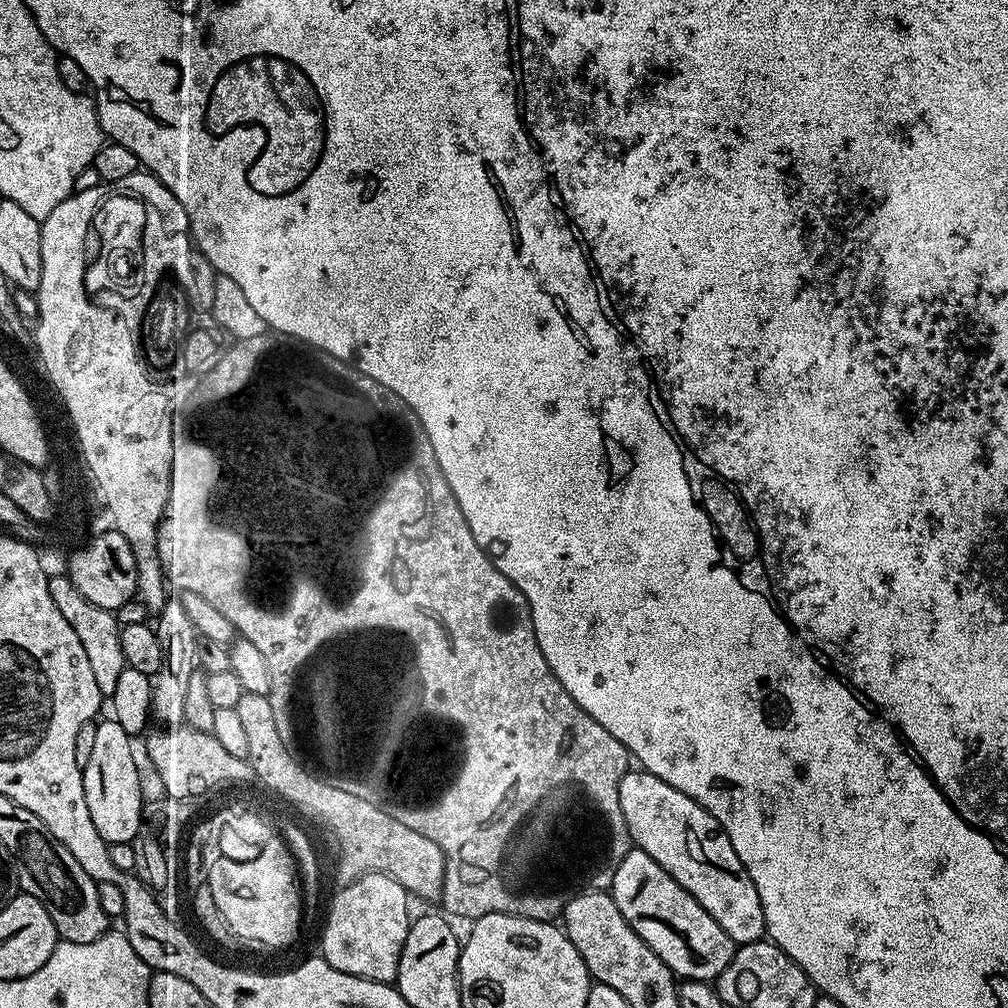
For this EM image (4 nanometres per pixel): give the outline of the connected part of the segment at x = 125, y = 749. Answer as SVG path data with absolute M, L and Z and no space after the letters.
M115 718L101 719L94 730L94 747L90 762L84 770L86 807L98 834L107 844L133 843L140 835L140 815L146 803L146 795L140 789L140 768L136 765L136 752L132 749L133 737L118 726Z

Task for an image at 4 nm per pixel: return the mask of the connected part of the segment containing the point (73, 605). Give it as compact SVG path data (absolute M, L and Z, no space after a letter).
M67 574L49 575L48 589L50 598L54 598L54 606L58 606L62 618L66 618L66 622L70 622L70 626L74 626L74 634L78 634L78 639L82 641L82 650L86 650L86 659L90 661L94 679L98 681L101 697L111 698L118 686L118 677L126 667L120 641L121 626L116 621L115 611L92 605L86 598L82 598L78 586L74 586L74 582Z

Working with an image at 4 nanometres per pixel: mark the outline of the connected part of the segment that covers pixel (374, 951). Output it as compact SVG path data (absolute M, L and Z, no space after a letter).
M367 872L348 883L352 884L346 885L328 908L323 959L346 974L392 984L410 923L410 893L385 872Z

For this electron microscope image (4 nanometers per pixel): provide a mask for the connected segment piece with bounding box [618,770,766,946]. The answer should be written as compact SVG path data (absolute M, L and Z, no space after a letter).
M629 770L618 786L618 802L622 802L631 843L650 854L678 886L685 888L737 946L752 944L765 935L762 902L746 866L734 854L724 827L694 798L674 790L654 774Z

